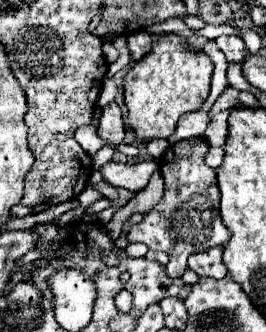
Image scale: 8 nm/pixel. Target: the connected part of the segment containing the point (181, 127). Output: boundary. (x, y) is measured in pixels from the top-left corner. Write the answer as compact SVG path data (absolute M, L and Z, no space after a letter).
M205 102L205 104L201 106L201 110L183 116L183 118L179 120L179 124L177 124L177 132L171 134L169 142L175 144L175 142L179 142L179 140L183 140L183 138L203 136L203 134L205 134L205 128L209 126L209 110L211 110L211 106L213 106L213 104Z

